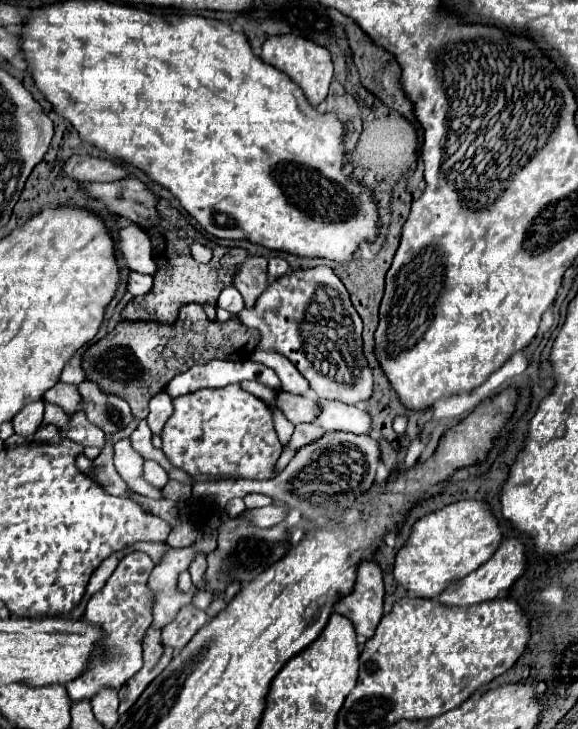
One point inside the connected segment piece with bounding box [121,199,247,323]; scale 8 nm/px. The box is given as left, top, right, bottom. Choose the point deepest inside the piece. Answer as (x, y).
(179, 279)

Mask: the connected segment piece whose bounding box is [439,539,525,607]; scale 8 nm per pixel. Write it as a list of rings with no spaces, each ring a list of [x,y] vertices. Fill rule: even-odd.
[[[509,539],[493,553],[493,557],[487,563],[483,563],[479,569],[475,569],[467,577],[463,577],[463,579],[455,581],[451,587],[447,587],[439,595],[439,603],[445,607],[469,607],[469,605],[477,605],[477,603],[495,599],[495,597],[499,597],[499,593],[507,591],[513,585],[513,581],[523,573],[523,569],[525,569],[523,543],[519,543],[517,539]]]

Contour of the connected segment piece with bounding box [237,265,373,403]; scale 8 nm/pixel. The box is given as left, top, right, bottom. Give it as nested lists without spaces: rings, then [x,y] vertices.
[[[331,267],[297,269],[267,285],[253,309],[237,313],[243,325],[261,331],[259,349],[285,355],[321,399],[359,403],[371,397],[373,375],[363,357],[363,323],[349,293]]]

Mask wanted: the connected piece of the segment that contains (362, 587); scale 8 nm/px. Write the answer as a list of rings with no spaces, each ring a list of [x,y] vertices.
[[[361,561],[357,565],[357,581],[353,591],[337,601],[333,611],[345,615],[363,637],[371,637],[383,615],[383,579],[381,567],[375,561]]]

